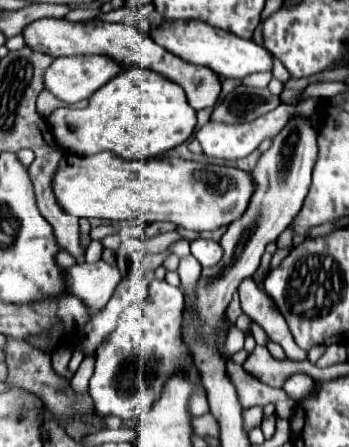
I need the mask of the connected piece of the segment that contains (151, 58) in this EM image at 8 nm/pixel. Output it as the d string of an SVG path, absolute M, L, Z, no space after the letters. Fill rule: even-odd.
M44 17L44 19L32 21L30 25L26 25L24 31L22 31L22 37L24 37L24 43L30 49L52 55L52 57L102 53L102 55L108 55L108 57L116 59L122 67L132 67L132 65L148 67L148 69L164 75L166 79L182 85L182 89L186 91L188 103L196 111L200 111L204 107L212 107L216 103L216 97L220 95L220 81L218 81L218 75L214 71L210 71L208 67L198 67L198 65L182 61L180 57L176 57L170 51L162 49L158 43L152 41L152 37L146 31L142 31L134 25L106 23L106 21L72 23L72 21L66 21L66 19Z

